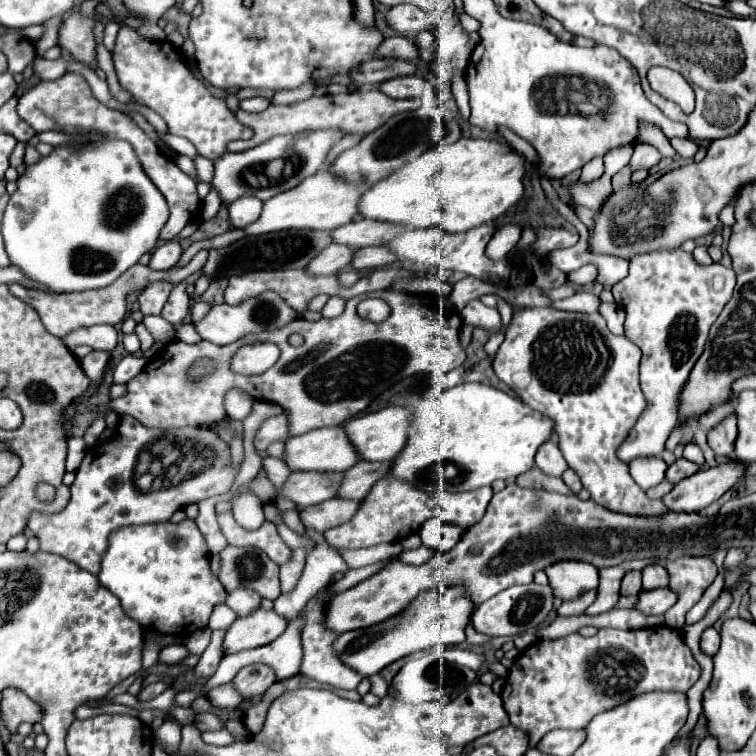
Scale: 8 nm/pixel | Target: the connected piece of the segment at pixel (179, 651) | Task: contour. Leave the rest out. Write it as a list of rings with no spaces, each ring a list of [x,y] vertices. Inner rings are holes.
[[[168,645],[159,653],[159,661],[166,664],[177,664],[188,657],[188,649],[184,645]]]

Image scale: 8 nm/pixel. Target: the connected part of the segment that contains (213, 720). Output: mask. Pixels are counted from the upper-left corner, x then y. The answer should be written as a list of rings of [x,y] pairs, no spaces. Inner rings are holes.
[[[206,713],[206,715],[196,715],[194,719],[194,727],[200,729],[200,731],[218,731],[218,729],[224,729],[224,721],[212,713]]]

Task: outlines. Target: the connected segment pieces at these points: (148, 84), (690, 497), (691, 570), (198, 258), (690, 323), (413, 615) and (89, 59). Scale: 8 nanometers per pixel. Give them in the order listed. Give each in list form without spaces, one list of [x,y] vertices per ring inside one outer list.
[[[122,25],[112,57],[122,89],[126,89],[136,103],[154,109],[166,121],[168,133],[192,141],[196,151],[206,159],[214,161],[220,157],[226,151],[228,141],[250,139],[254,135],[250,127],[238,123],[224,99],[214,97],[208,85],[194,77],[182,49],[170,41],[146,41],[134,29]]]
[[[736,459],[716,467],[704,467],[688,479],[676,483],[674,489],[662,497],[662,501],[670,511],[698,513],[736,485],[746,475],[746,469],[748,463],[738,463]]]
[[[682,557],[668,561],[666,571],[670,575],[670,589],[678,593],[678,603],[666,613],[666,625],[684,627],[684,615],[692,609],[702,593],[712,585],[718,575],[718,569],[712,557]]]
[[[202,249],[190,259],[188,265],[184,267],[176,267],[170,271],[154,271],[150,267],[142,267],[142,265],[134,265],[130,267],[122,277],[116,279],[116,283],[104,287],[104,289],[96,289],[96,291],[86,291],[86,293],[50,293],[50,291],[42,291],[42,289],[32,289],[32,287],[10,287],[10,293],[16,295],[18,299],[22,299],[24,303],[30,303],[30,307],[36,307],[42,323],[46,325],[46,329],[56,335],[56,337],[66,337],[70,331],[80,329],[80,327],[90,327],[90,325],[118,325],[120,321],[124,321],[124,313],[126,313],[126,297],[146,289],[150,283],[156,281],[168,281],[172,285],[182,283],[186,277],[190,277],[192,273],[199,271],[206,263],[208,258],[208,250]]]
[[[652,251],[630,259],[630,273],[612,287],[616,303],[624,305],[624,335],[640,347],[640,387],[650,407],[640,415],[616,455],[624,463],[638,457],[654,457],[664,449],[678,417],[678,395],[704,351],[704,341],[714,319],[728,303],[736,285],[732,269],[712,263],[702,267],[690,253]]]
[[[462,585],[454,587],[434,587],[430,591],[418,593],[406,609],[402,609],[398,615],[366,629],[348,631],[342,633],[334,649],[338,651],[340,659],[362,673],[364,677],[370,677],[378,671],[382,671],[386,665],[394,663],[400,657],[406,657],[410,653],[434,647],[434,645],[458,645],[466,641],[466,625],[470,619],[470,613],[474,609],[474,601],[470,599],[468,591]]]
[[[74,9],[62,23],[58,43],[66,47],[74,55],[74,59],[88,65],[90,69],[96,69],[98,61],[94,51],[96,43],[92,37],[92,29],[94,29],[94,19],[86,19],[80,15],[78,9]]]

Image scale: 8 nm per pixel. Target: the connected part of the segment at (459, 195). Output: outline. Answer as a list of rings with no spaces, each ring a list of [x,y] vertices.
[[[464,137],[452,145],[438,145],[438,147],[432,147],[428,151],[424,151],[418,159],[402,165],[398,171],[394,171],[390,177],[378,181],[376,185],[372,185],[360,199],[358,207],[360,207],[360,213],[366,217],[366,219],[378,219],[378,221],[390,221],[390,223],[398,223],[398,225],[404,225],[406,229],[424,229],[424,227],[444,227],[446,231],[450,233],[460,233],[460,231],[468,231],[472,227],[478,227],[478,225],[484,225],[488,221],[494,221],[498,219],[502,213],[506,213],[510,207],[514,207],[522,195],[524,195],[524,185],[522,185],[522,179],[524,179],[524,173],[526,173],[526,161],[516,155],[508,145],[502,145],[498,141],[492,141],[492,139],[470,139],[470,137]]]

